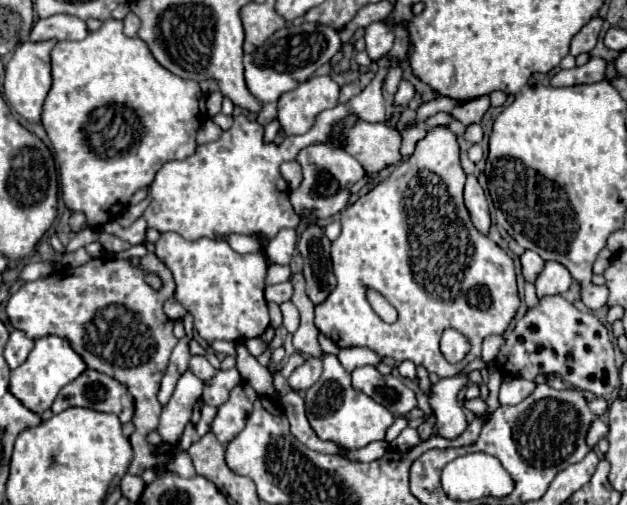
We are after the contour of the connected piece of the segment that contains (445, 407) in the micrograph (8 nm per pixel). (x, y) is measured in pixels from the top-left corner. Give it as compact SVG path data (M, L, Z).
M458 372L456 376L450 376L450 378L440 378L440 382L434 384L434 396L428 398L428 402L430 402L430 406L436 414L436 428L438 428L438 434L442 438L456 438L468 426L464 410L458 404L458 393L466 384L468 384L468 374L466 372Z

